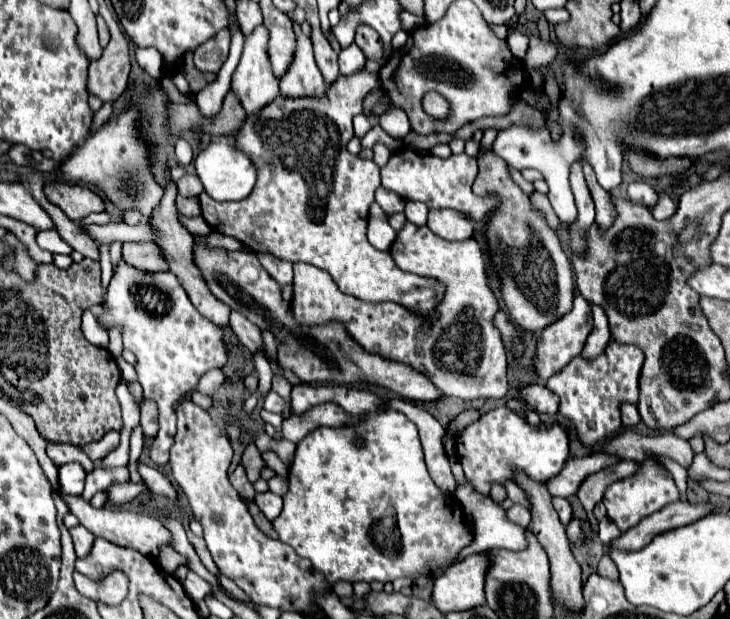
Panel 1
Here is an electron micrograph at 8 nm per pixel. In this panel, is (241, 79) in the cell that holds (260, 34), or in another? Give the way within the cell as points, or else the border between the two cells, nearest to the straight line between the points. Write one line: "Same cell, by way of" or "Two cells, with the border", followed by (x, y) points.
Same cell, by way of (244, 73)

